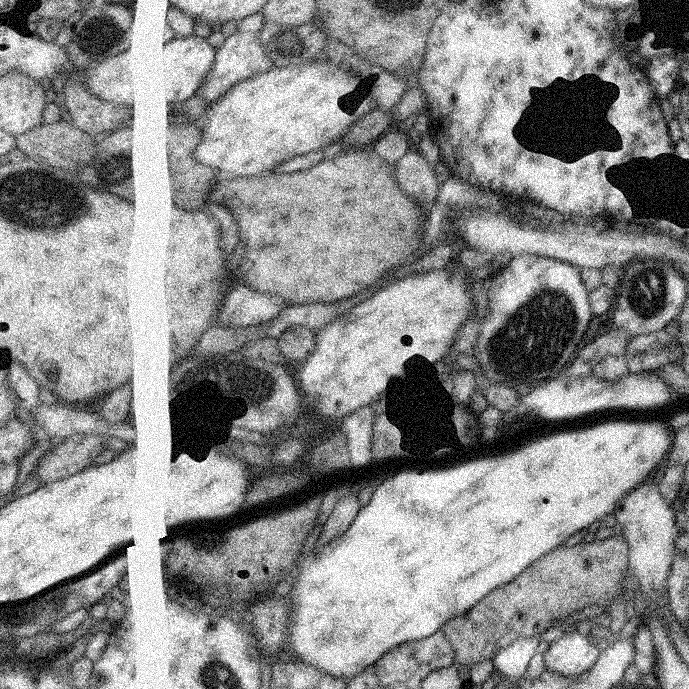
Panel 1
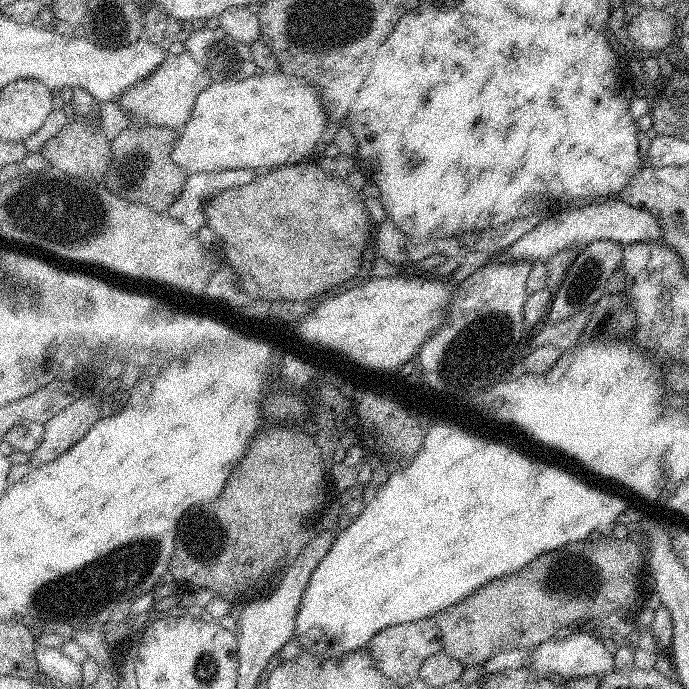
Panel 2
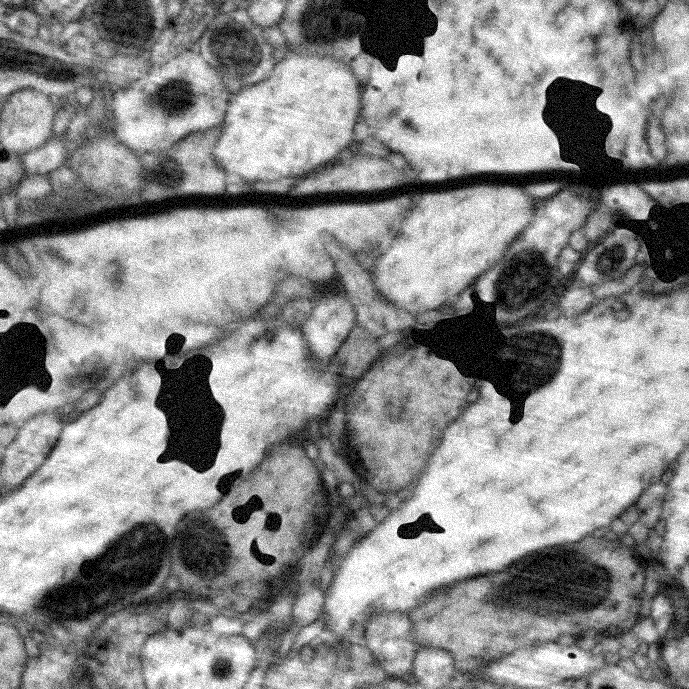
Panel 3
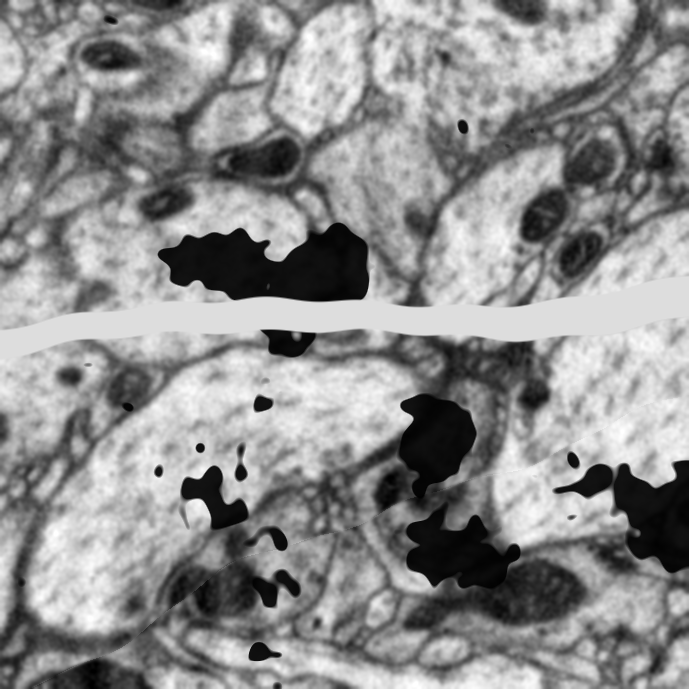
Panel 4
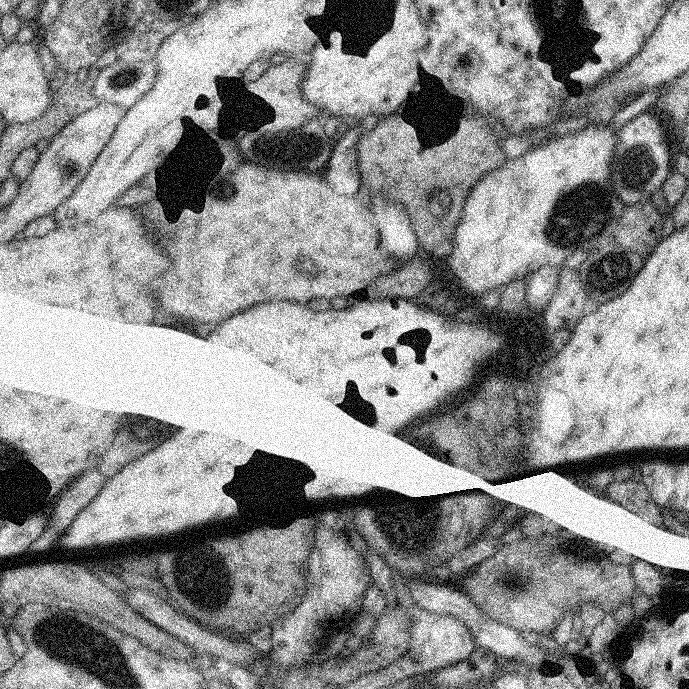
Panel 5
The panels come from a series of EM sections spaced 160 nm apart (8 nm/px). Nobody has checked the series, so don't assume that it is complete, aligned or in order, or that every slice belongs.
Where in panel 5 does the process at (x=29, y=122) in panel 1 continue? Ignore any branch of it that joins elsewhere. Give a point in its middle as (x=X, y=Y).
(x=16, y=81)

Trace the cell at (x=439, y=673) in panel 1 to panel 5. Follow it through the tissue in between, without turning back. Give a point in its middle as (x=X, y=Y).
(x=436, y=642)

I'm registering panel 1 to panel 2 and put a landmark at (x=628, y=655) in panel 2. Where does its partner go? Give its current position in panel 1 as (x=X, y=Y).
(x=609, y=655)

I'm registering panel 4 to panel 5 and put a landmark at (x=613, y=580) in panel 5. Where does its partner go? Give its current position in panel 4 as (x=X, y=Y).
(x=643, y=592)

